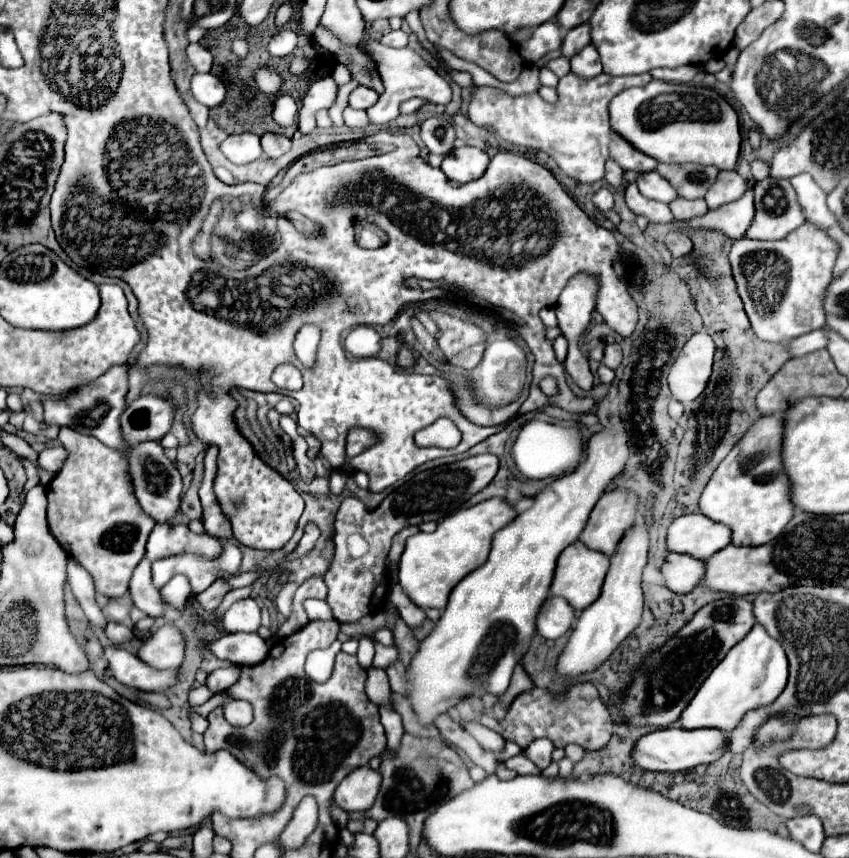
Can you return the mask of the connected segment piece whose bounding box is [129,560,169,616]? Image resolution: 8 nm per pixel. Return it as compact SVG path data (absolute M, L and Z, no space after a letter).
M141 560L141 564L137 564L131 576L129 594L133 598L133 604L139 610L143 610L147 616L163 616L165 608L169 606L165 598L159 594L159 590L153 588L151 584L151 562L149 560Z

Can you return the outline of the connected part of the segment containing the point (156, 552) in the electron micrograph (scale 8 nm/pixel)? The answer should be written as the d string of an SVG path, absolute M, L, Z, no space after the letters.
M157 524L149 534L147 558L151 562L177 556L177 554L197 554L207 560L217 560L223 552L223 544L207 534L197 536L183 524Z

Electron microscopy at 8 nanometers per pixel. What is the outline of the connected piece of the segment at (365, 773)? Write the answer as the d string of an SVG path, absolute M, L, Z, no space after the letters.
M369 766L351 772L335 790L335 804L345 812L365 812L373 806L381 784L381 774Z

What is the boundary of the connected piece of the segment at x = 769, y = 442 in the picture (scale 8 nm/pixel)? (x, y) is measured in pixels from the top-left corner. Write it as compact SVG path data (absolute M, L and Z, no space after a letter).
M783 414L757 418L719 464L717 472L713 472L701 496L701 512L711 520L729 524L733 530L733 544L737 546L761 546L771 542L795 514L795 504L791 500L793 482L785 474L781 462L783 426Z

